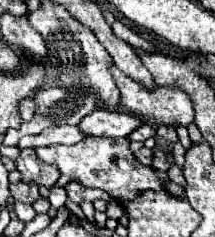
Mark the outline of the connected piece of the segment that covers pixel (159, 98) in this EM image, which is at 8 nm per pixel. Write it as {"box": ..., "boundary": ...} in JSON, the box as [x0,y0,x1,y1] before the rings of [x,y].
{"box":[111,67,195,125],"boundary":[[[117,67],[111,69],[113,79],[121,91],[121,105],[141,119],[157,125],[183,125],[193,123],[195,109],[191,99],[177,87],[155,87],[147,91],[143,85],[123,75]]]}

